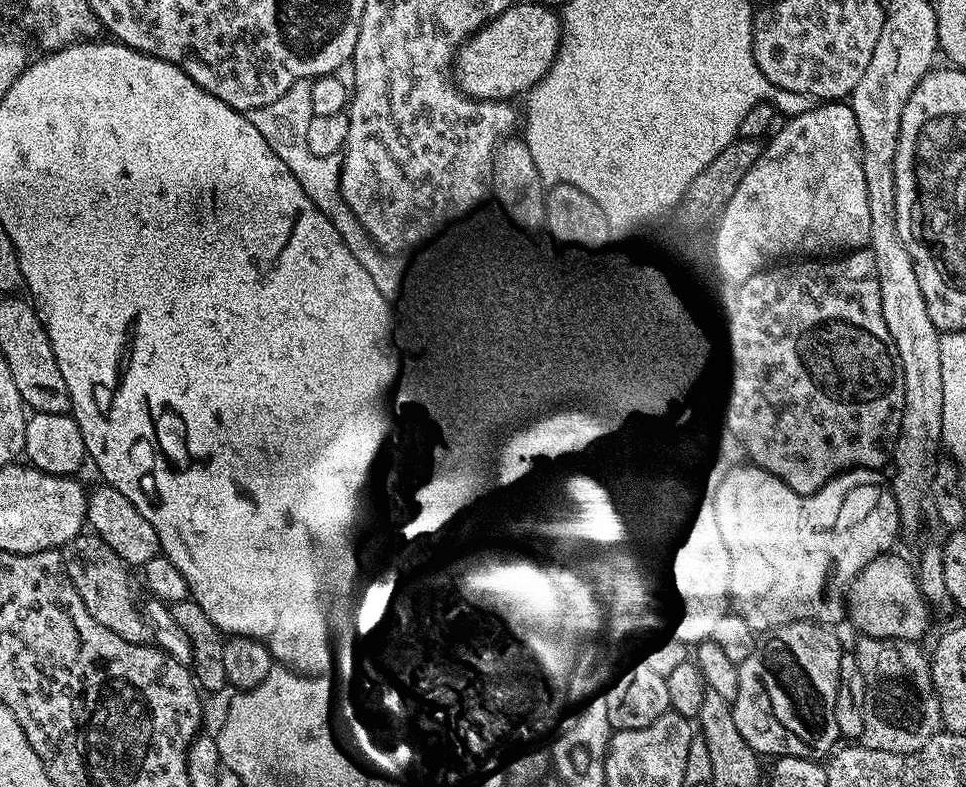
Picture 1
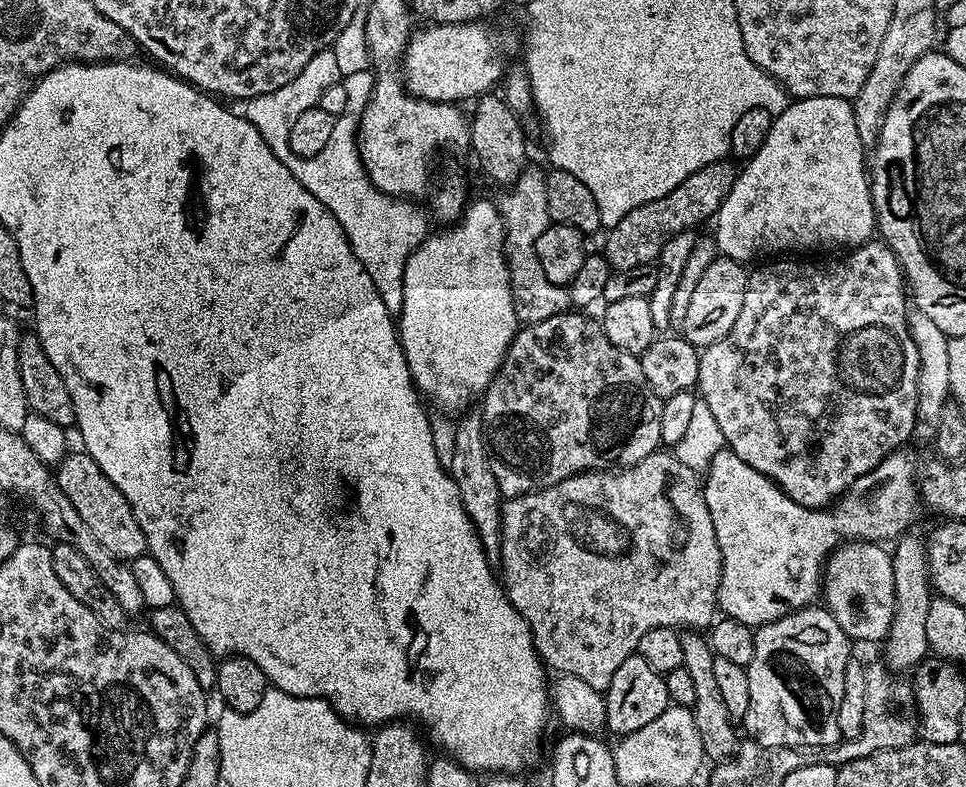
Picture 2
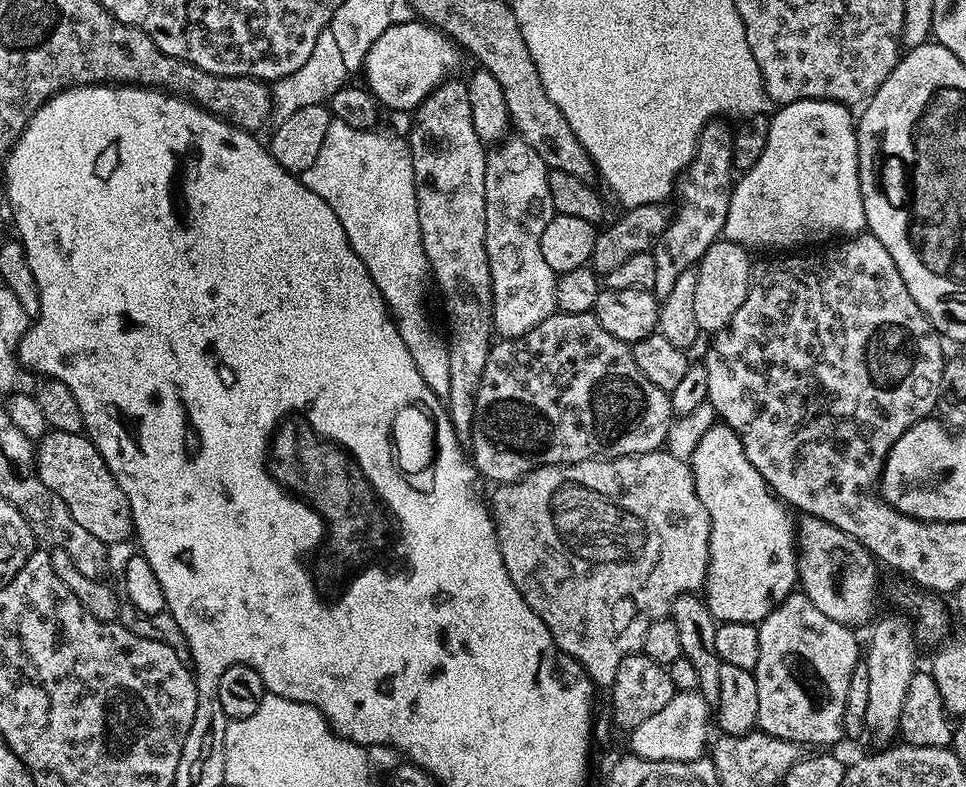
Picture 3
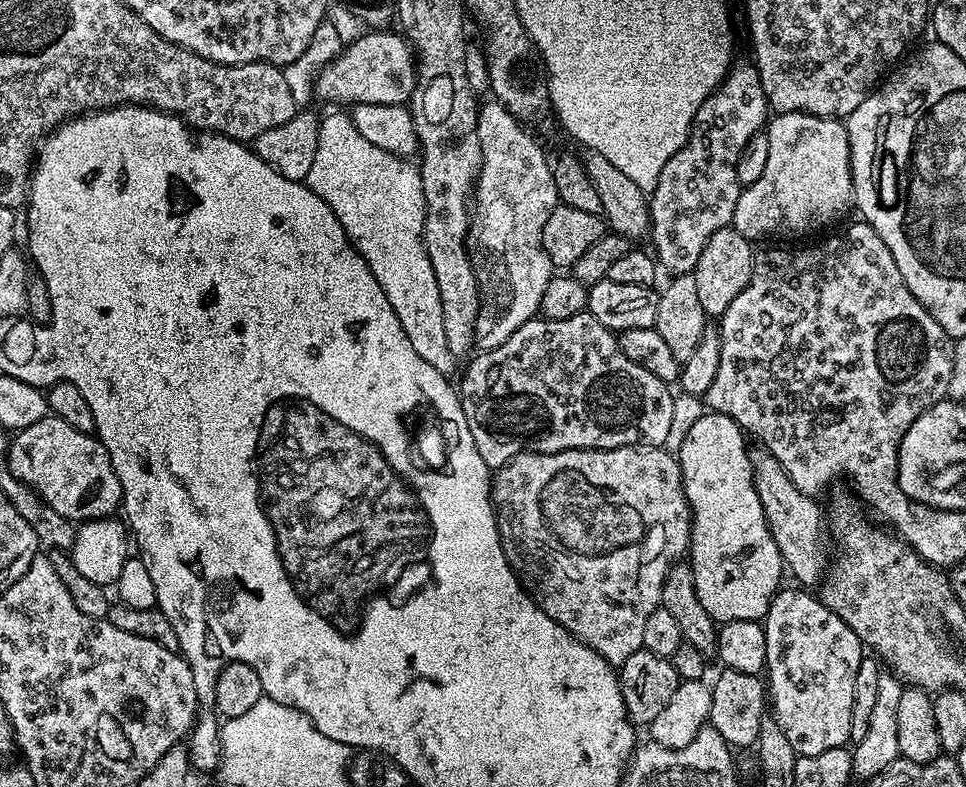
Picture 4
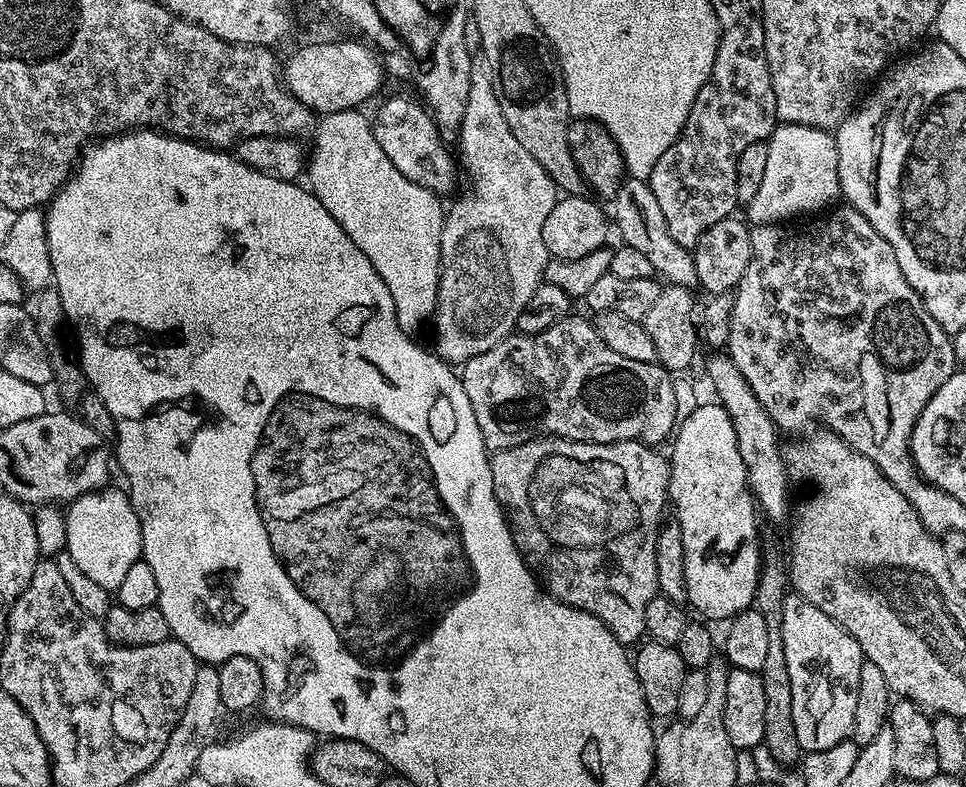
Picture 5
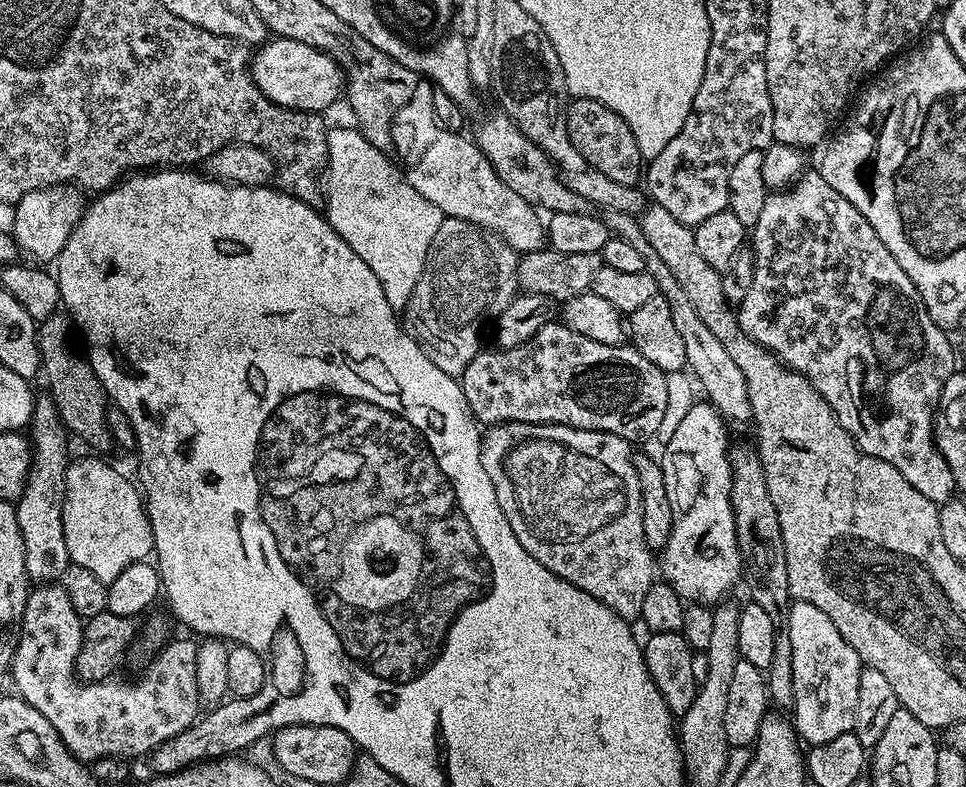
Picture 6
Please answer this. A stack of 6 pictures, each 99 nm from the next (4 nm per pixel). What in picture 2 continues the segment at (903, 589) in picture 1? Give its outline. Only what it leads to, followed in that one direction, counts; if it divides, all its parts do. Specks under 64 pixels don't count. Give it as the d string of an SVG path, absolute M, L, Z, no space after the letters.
M854 540L841 544L828 557L822 581L822 600L849 641L865 640L868 644L883 641L892 625L896 609L894 566L892 552L884 548L887 547L880 542Z

